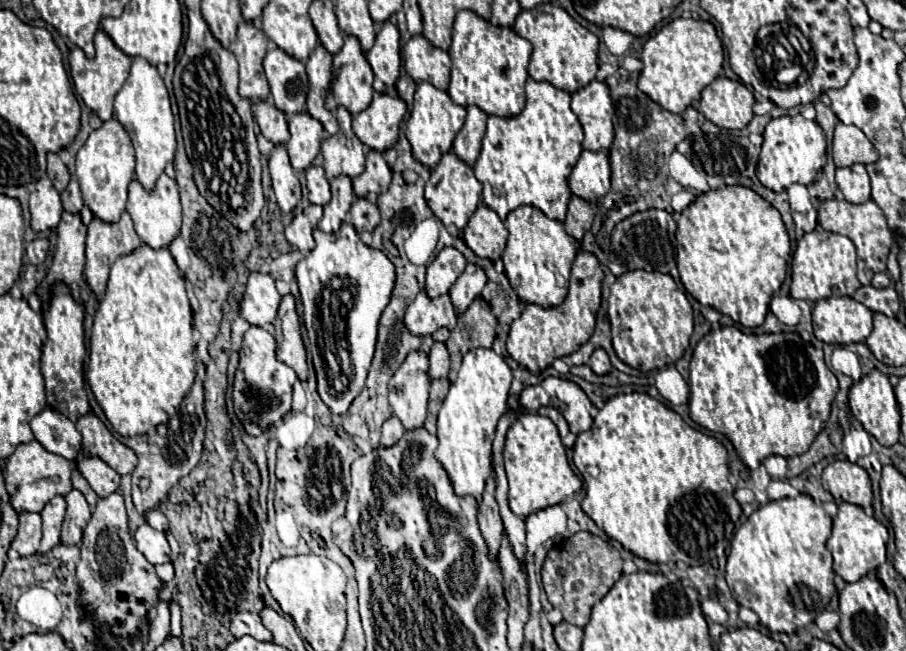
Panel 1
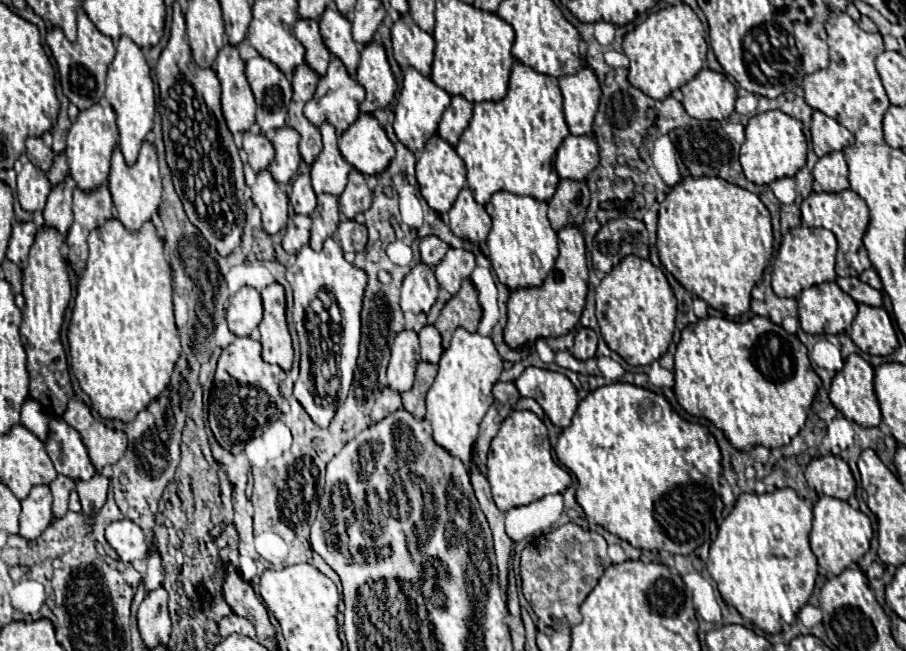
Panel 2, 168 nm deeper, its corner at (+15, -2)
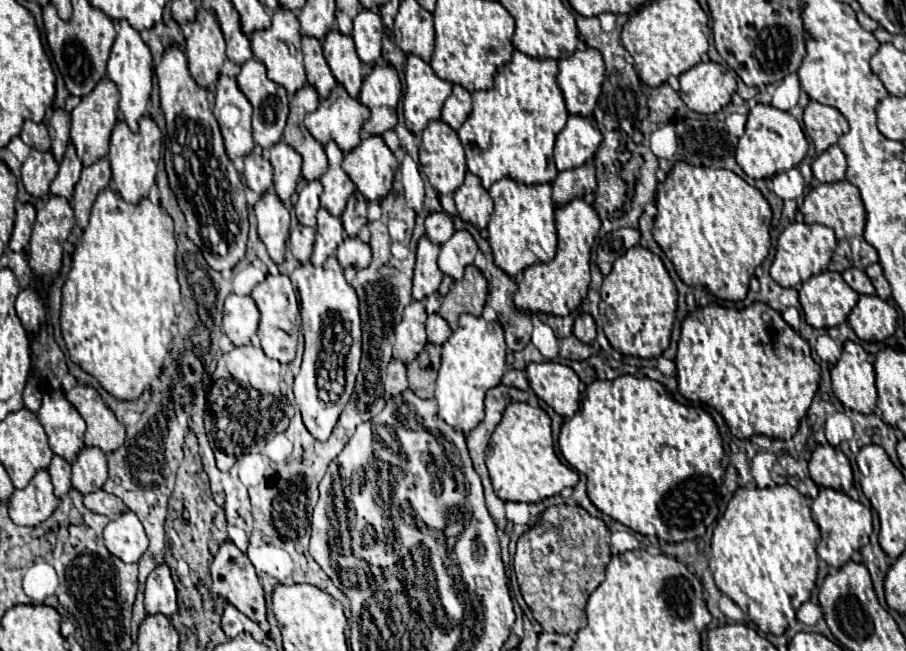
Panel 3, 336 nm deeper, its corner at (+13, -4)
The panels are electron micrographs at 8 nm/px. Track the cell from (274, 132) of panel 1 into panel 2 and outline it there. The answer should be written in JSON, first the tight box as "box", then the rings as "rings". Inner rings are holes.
{"box":[244,132,274,172],"rings":[[[244,132],[244,150],[248,154],[248,162],[254,168],[254,172],[260,172],[270,166],[274,160],[274,146],[272,142],[260,134],[260,132]]]}

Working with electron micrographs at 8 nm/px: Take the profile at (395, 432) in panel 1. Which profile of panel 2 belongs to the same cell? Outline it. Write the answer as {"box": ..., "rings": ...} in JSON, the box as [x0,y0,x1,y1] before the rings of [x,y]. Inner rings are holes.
{"box":[370,388,402,424],"rings":[[[384,388],[384,390],[382,390],[382,396],[376,400],[376,406],[374,406],[370,418],[372,418],[372,422],[376,424],[376,422],[384,420],[388,414],[394,414],[398,408],[402,408],[400,396],[398,396],[396,392]]]}

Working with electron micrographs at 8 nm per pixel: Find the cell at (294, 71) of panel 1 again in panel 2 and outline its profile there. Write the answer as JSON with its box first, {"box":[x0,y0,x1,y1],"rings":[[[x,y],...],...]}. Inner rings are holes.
{"box":[246,56,292,132],"rings":[[[256,56],[246,62],[246,78],[254,92],[258,110],[256,122],[260,132],[282,128],[286,124],[288,104],[292,100],[292,84],[284,72],[270,60]]]}

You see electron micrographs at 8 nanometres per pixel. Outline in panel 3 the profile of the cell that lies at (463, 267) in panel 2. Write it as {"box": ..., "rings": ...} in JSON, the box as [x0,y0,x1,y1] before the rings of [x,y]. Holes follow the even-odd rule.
{"box":[438,230,478,280],"rings":[[[456,230],[452,238],[440,246],[438,266],[444,274],[452,276],[454,280],[460,280],[464,268],[474,262],[476,252],[478,252],[478,244],[474,242],[472,234],[468,230]]]}

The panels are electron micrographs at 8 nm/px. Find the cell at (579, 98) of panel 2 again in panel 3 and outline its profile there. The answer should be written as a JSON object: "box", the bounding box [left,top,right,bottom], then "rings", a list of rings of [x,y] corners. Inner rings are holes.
{"box":[558,46,604,114],"rings":[[[586,46],[572,56],[558,60],[558,86],[570,114],[592,114],[604,76],[604,60],[596,48]]]}

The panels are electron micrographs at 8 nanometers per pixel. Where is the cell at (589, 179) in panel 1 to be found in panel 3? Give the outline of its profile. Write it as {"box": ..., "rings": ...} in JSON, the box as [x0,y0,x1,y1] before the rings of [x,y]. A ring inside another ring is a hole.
{"box":[554,116,602,170],"rings":[[[568,116],[564,130],[556,136],[554,144],[554,160],[558,170],[578,168],[594,158],[598,146],[602,142],[602,134],[598,132],[592,118],[586,116]]]}

